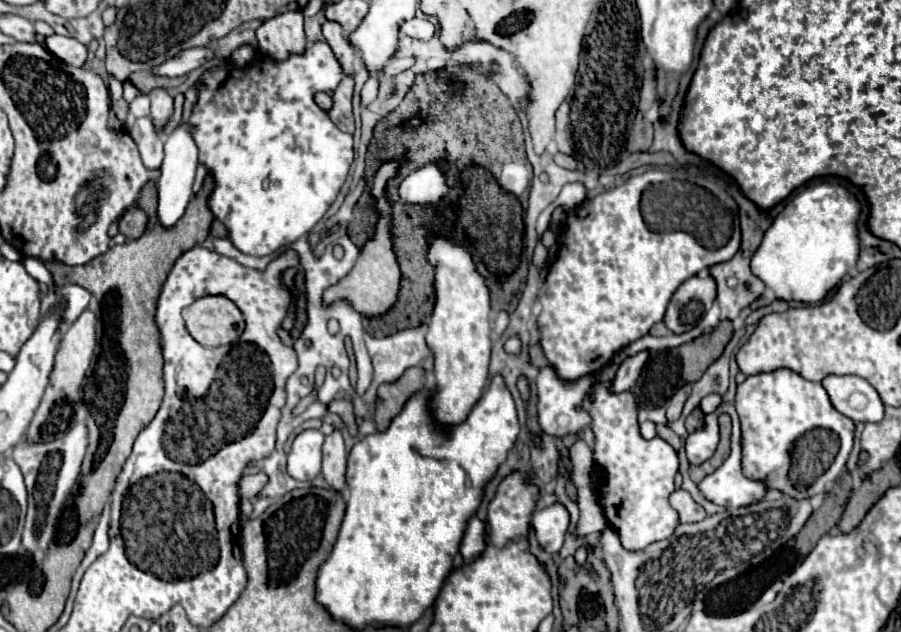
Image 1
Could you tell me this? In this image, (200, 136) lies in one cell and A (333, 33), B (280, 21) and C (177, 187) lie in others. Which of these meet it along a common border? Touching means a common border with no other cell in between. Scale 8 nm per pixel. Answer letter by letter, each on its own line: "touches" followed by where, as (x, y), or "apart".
A: touches (335, 57)
B: touches (286, 58)
C: touches (194, 141)

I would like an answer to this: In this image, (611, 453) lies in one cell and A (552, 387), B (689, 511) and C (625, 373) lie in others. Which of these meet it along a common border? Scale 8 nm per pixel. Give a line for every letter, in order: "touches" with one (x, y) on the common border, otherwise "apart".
A: touches (587, 411)
B: touches (673, 507)
C: touches (616, 393)

